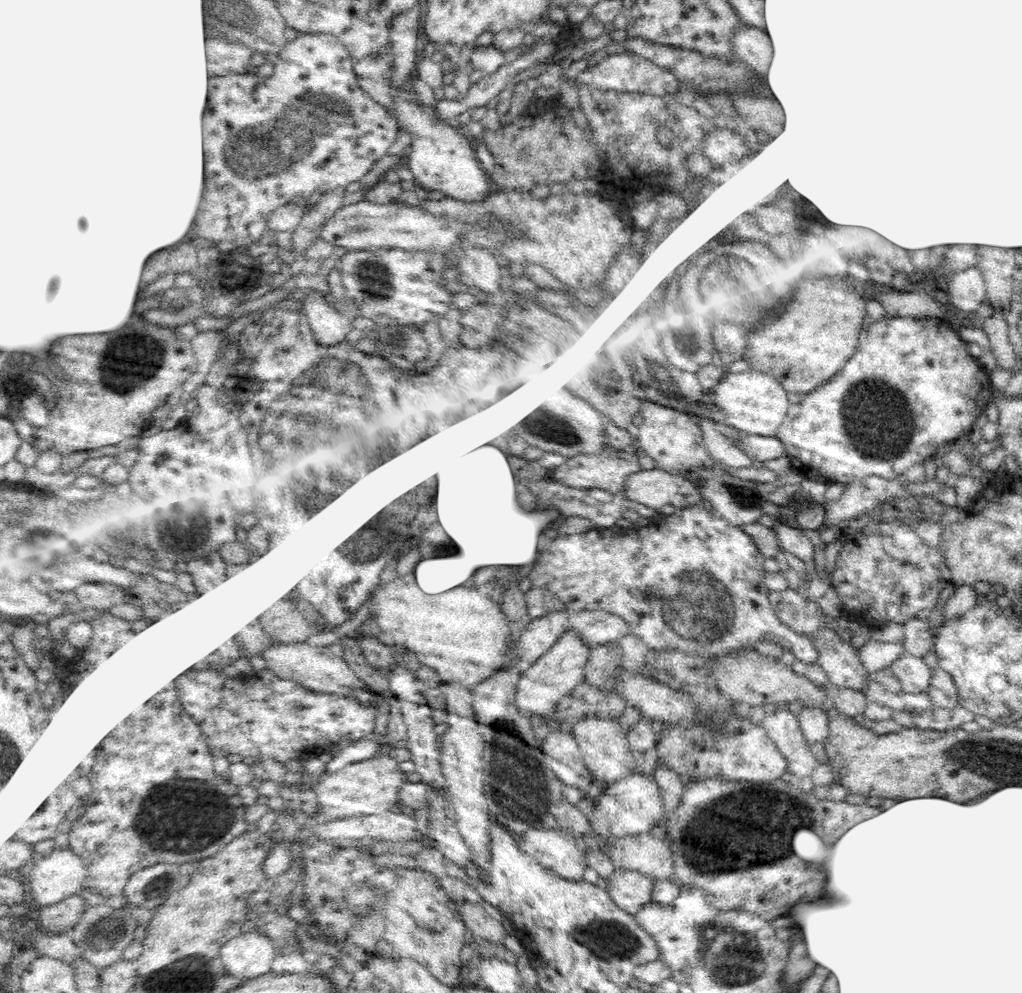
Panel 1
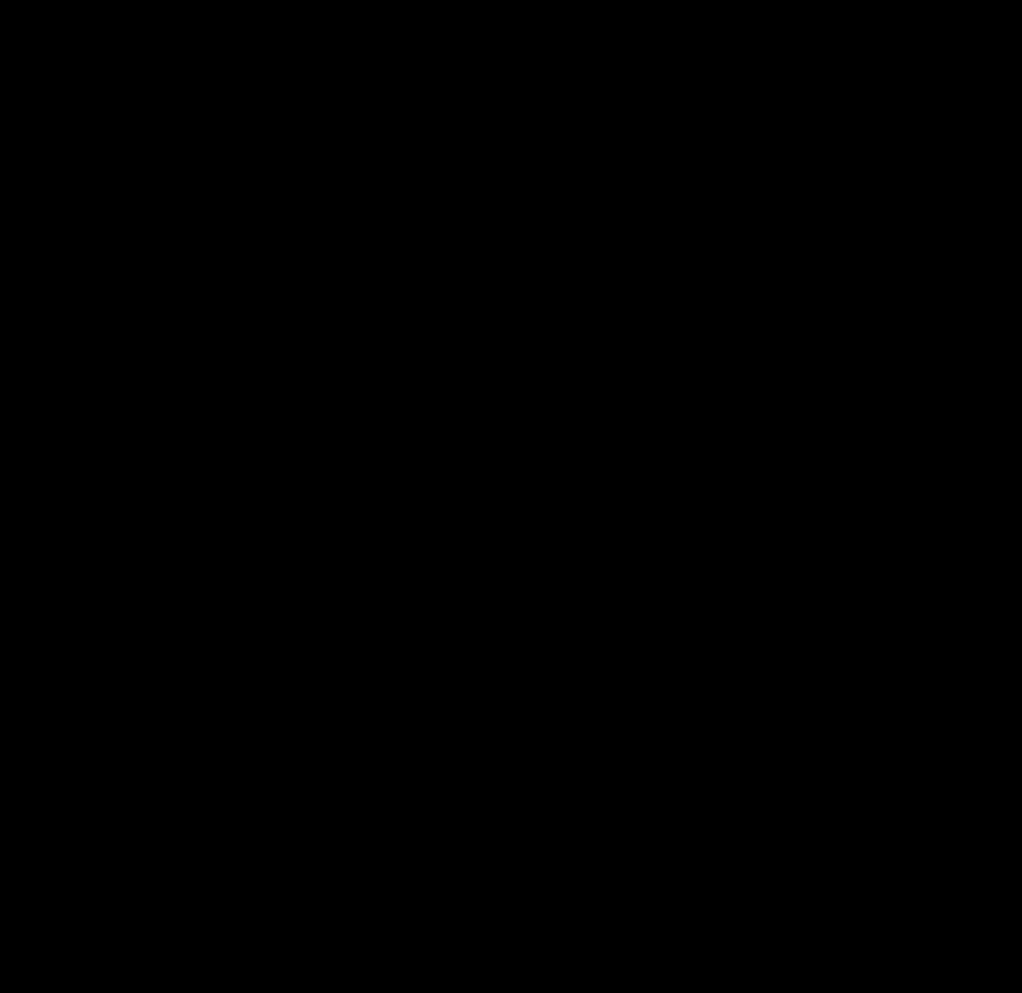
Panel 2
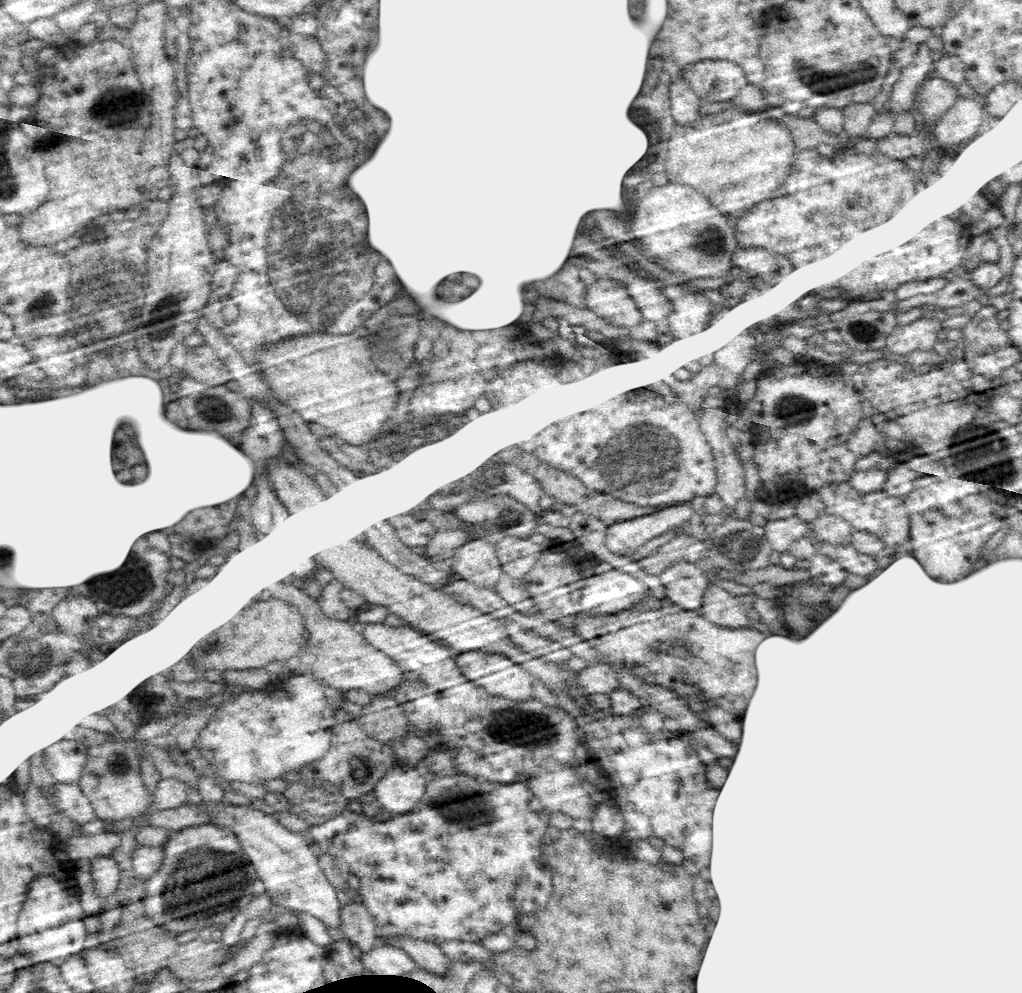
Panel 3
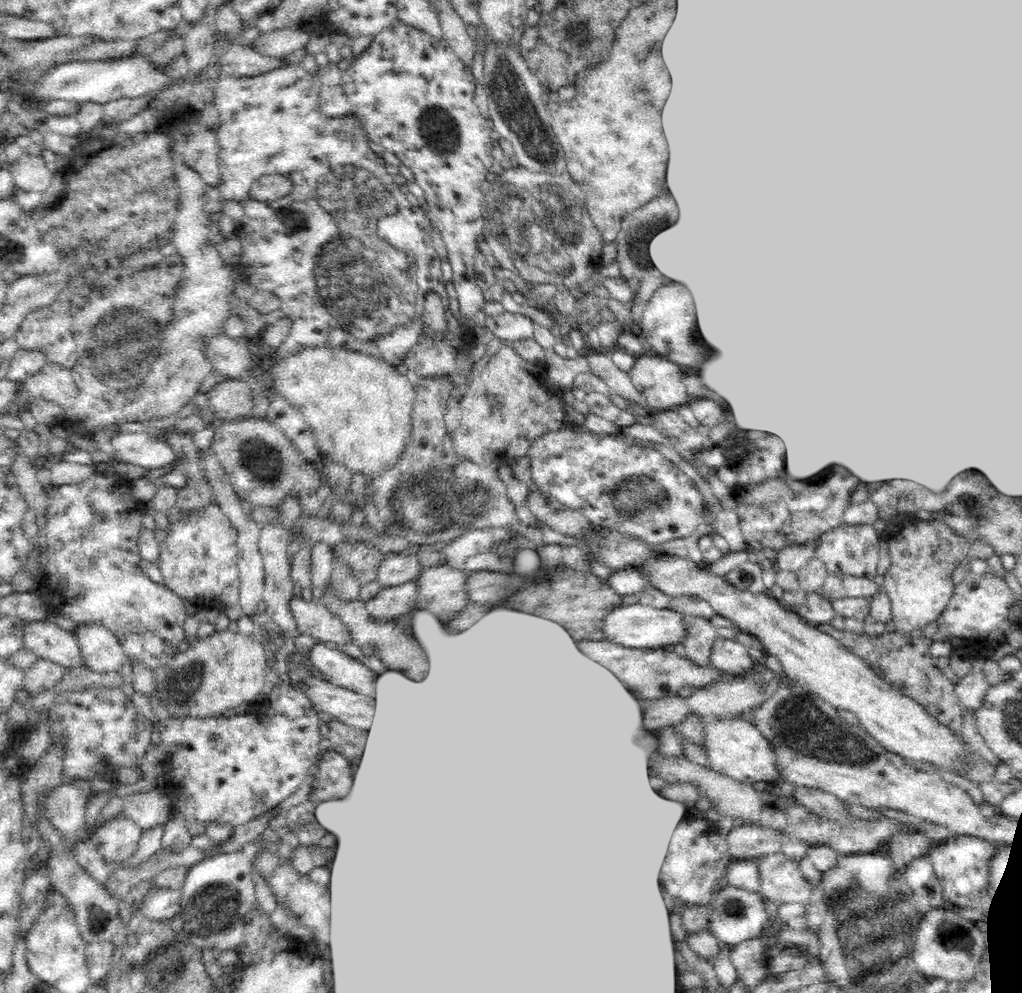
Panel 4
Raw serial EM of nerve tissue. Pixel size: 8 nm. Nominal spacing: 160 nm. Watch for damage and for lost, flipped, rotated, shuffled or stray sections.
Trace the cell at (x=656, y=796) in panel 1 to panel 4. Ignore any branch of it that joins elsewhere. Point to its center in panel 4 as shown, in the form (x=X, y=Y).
(x=637, y=626)

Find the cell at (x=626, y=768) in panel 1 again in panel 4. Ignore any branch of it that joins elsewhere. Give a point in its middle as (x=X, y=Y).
(x=491, y=588)

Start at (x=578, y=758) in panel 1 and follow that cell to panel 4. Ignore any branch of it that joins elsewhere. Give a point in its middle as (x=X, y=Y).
(x=440, y=590)

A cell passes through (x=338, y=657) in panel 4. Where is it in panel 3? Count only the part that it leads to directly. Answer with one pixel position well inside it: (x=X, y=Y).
(x=491, y=740)

